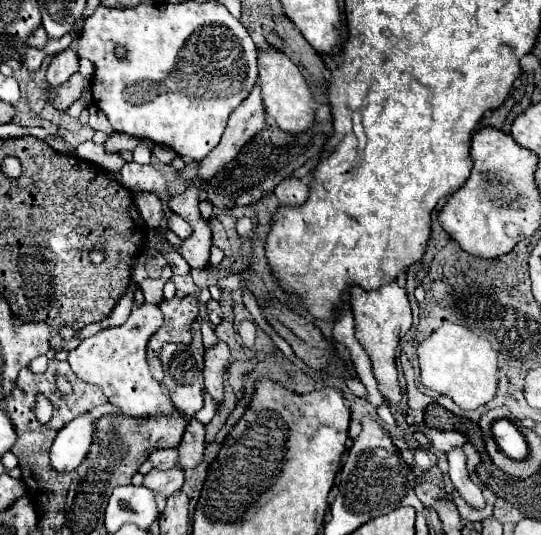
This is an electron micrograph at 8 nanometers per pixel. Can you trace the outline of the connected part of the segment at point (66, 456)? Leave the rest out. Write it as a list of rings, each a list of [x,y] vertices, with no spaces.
[[[80,413],[62,427],[52,443],[50,461],[56,471],[74,471],[88,455],[94,441],[96,419],[90,413]]]

